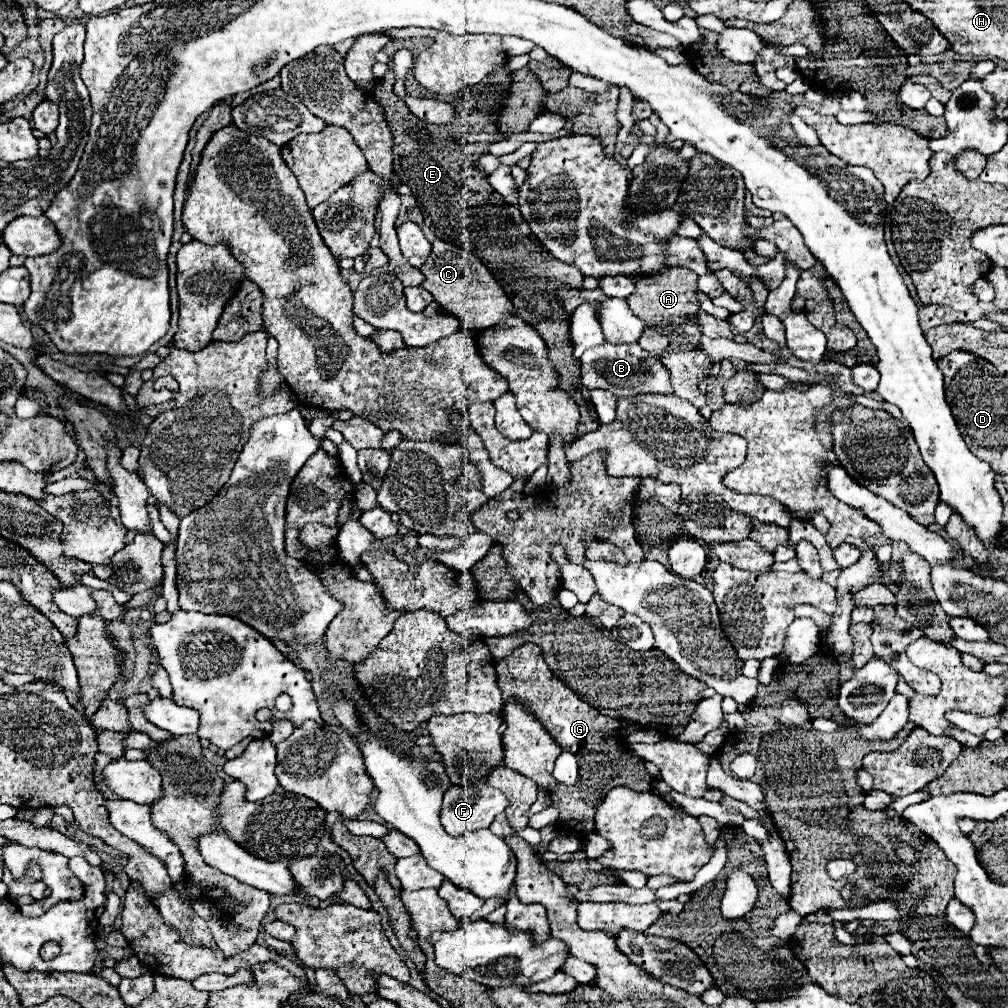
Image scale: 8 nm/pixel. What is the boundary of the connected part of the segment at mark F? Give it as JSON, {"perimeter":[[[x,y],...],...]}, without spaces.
{"perimeter":[[[484,782],[468,788],[450,786],[442,800],[440,822],[450,836],[466,836],[466,832],[488,828],[504,808],[506,796]]]}

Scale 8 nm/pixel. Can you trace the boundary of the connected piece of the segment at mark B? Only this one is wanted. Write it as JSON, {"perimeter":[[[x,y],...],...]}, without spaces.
{"perimeter":[[[608,344],[588,348],[580,358],[580,370],[582,378],[580,384],[584,388],[602,388],[612,392],[616,398],[622,396],[634,396],[640,392],[660,392],[660,394],[672,394],[670,386],[670,372],[664,368],[664,364],[650,352],[642,350],[638,344]]]}

